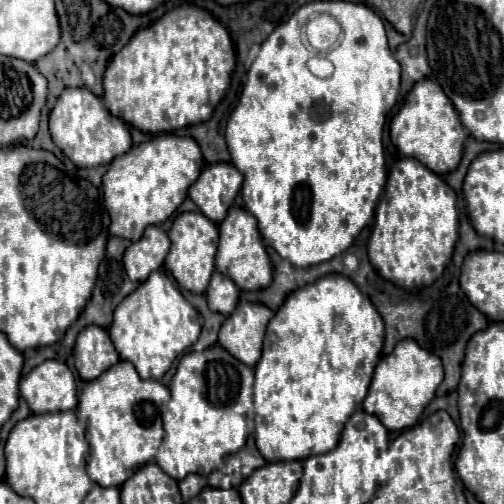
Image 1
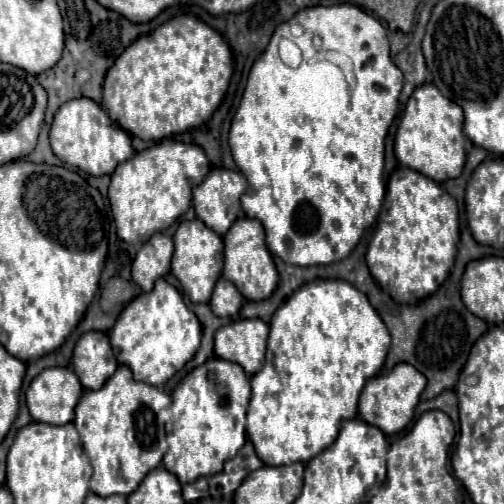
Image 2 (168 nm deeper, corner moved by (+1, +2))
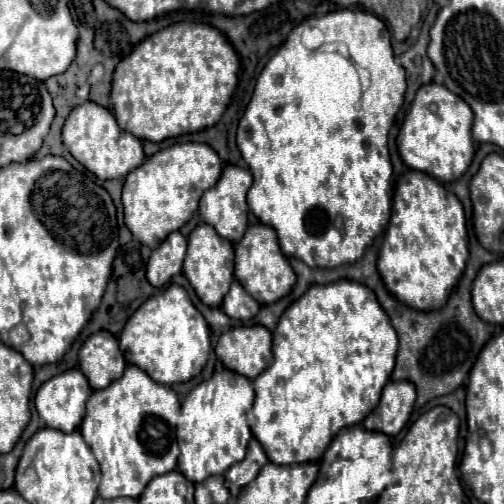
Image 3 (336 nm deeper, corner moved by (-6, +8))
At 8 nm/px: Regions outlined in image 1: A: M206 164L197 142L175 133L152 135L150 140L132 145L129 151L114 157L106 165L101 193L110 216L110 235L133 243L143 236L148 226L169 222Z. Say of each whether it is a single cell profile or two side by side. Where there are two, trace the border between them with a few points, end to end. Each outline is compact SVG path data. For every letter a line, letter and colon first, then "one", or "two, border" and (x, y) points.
A: one

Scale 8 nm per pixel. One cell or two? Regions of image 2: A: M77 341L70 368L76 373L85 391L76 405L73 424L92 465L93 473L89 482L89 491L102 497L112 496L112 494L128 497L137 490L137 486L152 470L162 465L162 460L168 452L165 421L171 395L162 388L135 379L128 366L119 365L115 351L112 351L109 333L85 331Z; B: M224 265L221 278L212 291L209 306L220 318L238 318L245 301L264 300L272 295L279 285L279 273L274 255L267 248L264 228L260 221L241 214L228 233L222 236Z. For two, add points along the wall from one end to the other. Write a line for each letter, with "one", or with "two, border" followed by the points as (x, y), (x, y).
A: two, border (119, 365), (115, 372), (98, 389), (85, 390)
B: two, border (221, 277), (226, 278), (245, 300)

